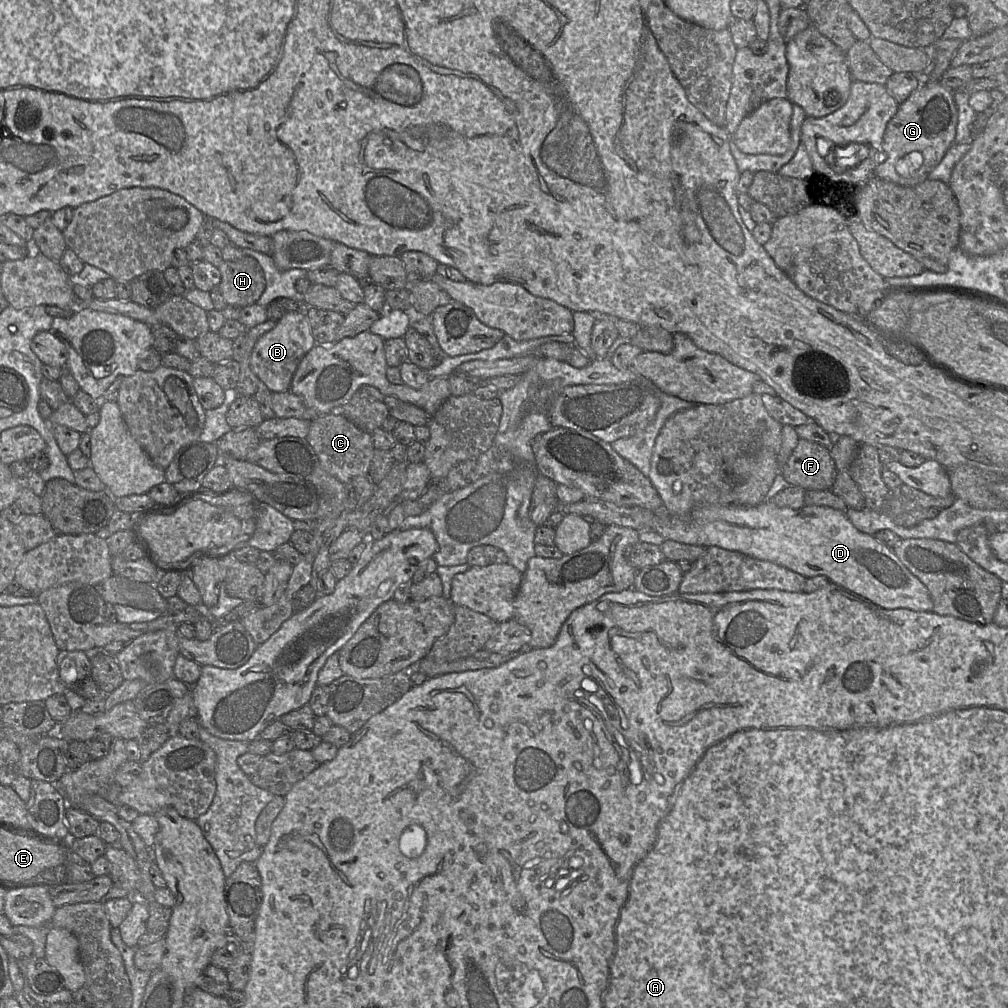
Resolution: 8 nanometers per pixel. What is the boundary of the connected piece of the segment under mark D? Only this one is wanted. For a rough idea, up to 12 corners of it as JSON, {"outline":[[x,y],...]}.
{"outline":[[699,506],[653,531],[826,576],[884,609],[927,587],[844,511]]}

